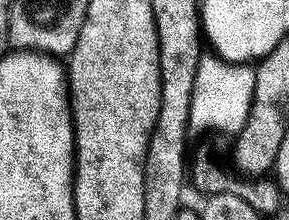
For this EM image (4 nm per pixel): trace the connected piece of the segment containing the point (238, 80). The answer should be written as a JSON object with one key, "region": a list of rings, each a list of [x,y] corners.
{"region":[[[205,54],[199,62],[192,90],[189,130],[197,136],[203,132],[225,132],[237,135],[246,124],[254,96],[256,69],[248,63],[224,60],[215,54]]]}

